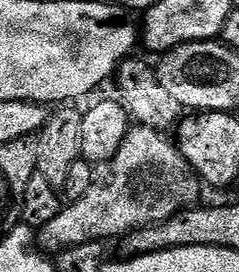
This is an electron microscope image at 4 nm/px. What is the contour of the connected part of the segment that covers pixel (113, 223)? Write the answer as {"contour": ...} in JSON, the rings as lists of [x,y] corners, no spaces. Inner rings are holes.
{"contour":[[[130,127],[127,138],[123,138],[123,146],[119,146],[119,154],[115,154],[111,162],[112,168],[113,177],[106,184],[94,183],[93,188],[83,194],[83,198],[66,203],[61,212],[55,214],[54,220],[47,222],[47,226],[36,229],[35,244],[42,253],[56,254],[71,246],[105,242],[108,236],[120,238],[136,228],[151,226],[172,216],[178,216],[200,201],[197,199],[201,196],[203,184],[197,173],[185,161],[176,143],[168,135],[156,132],[154,128]]]}

